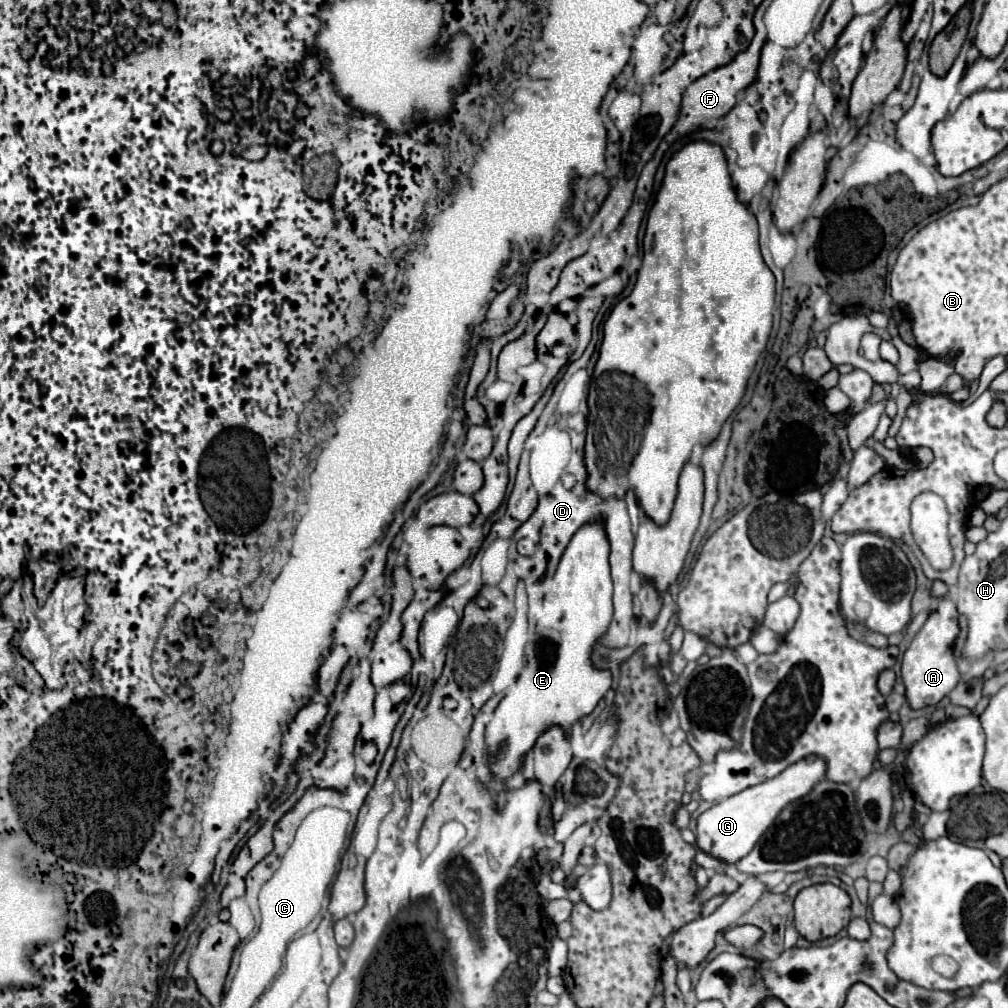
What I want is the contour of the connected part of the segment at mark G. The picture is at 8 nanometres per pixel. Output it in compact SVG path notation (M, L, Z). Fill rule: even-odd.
M807 756L791 764L791 768L785 768L779 776L725 798L697 818L697 846L725 860L727 864L735 864L737 860L741 860L741 856L747 856L753 850L757 840L767 832L767 828L775 822L783 808L807 796L825 778L825 774L825 760L819 756Z

